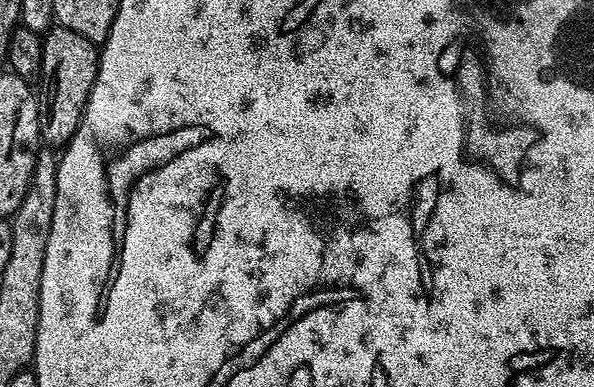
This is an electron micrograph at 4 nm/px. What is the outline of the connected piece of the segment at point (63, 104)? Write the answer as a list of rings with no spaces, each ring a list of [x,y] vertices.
[[[58,24],[52,25],[42,39],[39,81],[43,84],[43,94],[41,90],[39,132],[44,143],[59,148],[77,132],[79,120],[87,107],[89,92],[93,88],[93,80],[98,70],[98,49],[79,33]]]

